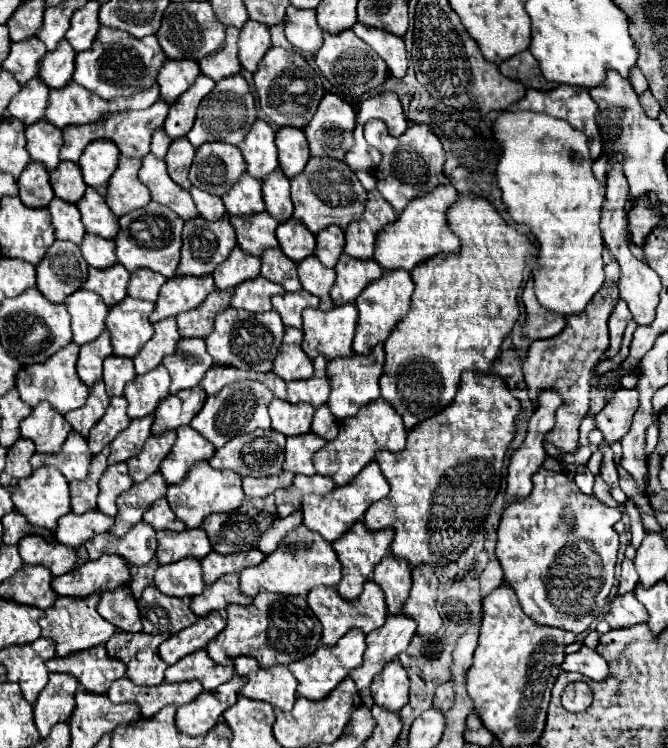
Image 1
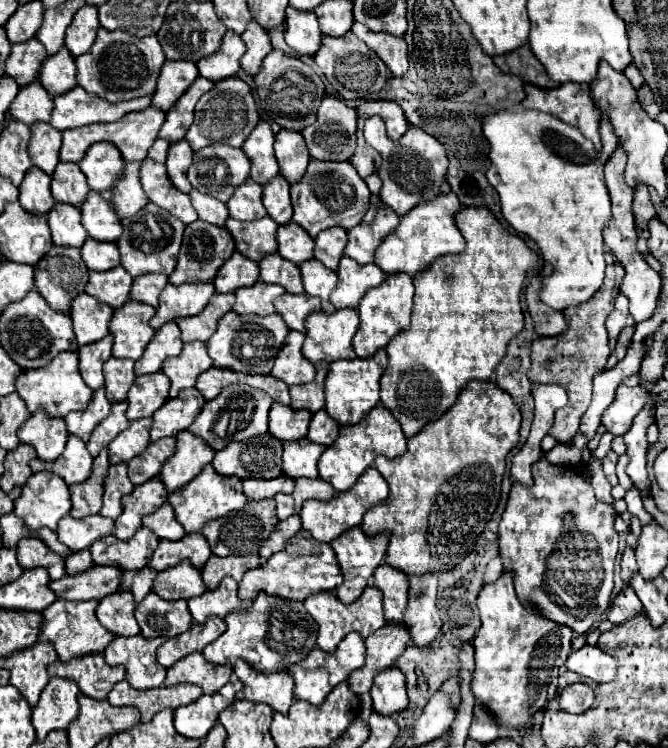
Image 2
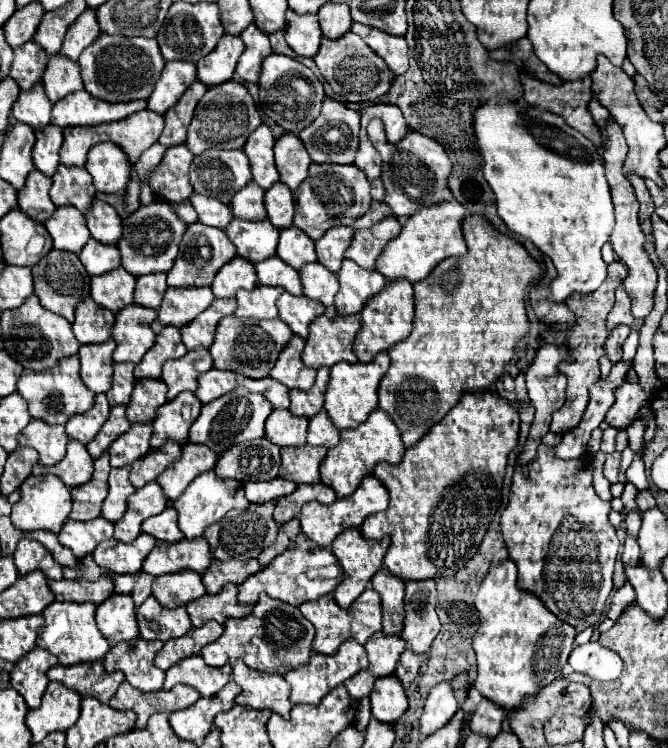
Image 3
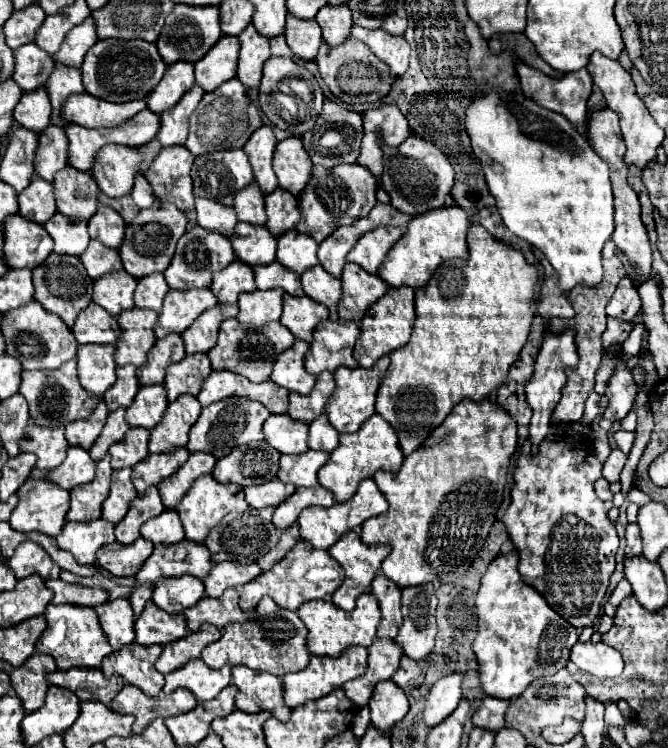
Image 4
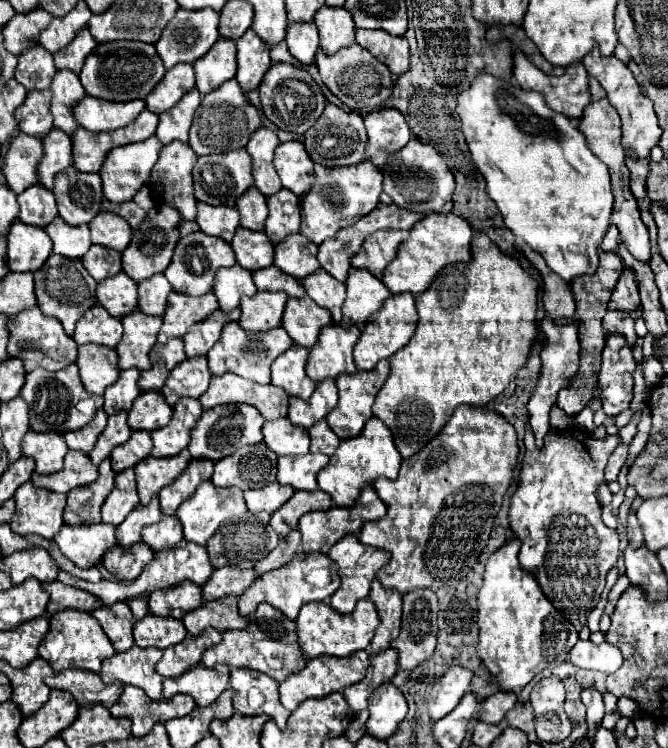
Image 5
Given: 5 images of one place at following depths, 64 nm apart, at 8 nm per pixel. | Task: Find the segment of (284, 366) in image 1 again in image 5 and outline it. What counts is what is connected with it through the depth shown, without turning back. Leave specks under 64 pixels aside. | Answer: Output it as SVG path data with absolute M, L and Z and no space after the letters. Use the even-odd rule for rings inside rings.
M298 344L280 354L272 364L272 384L284 388L288 396L298 396L302 400L308 400L316 388L316 384L312 384L312 380L308 380L304 372L308 354L310 350Z

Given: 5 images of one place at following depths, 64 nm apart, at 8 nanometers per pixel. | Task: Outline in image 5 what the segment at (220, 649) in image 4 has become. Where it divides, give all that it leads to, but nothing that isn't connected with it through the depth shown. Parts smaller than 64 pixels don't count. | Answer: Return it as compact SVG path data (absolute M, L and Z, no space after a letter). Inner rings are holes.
M260 604L254 612L254 618L244 630L228 630L222 634L222 642L212 646L202 656L202 664L212 668L214 664L228 664L230 668L252 668L268 674L276 682L284 682L288 676L300 672L306 666L306 656L296 644L296 622L288 620L272 604Z

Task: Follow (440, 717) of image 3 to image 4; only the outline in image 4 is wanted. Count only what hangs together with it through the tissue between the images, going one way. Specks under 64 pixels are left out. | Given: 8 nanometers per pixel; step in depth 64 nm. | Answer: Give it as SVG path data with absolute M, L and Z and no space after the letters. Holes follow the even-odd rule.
M450 674L440 678L430 688L426 696L426 706L424 706L424 724L428 728L440 724L456 710L462 694L460 684L462 684L462 674Z

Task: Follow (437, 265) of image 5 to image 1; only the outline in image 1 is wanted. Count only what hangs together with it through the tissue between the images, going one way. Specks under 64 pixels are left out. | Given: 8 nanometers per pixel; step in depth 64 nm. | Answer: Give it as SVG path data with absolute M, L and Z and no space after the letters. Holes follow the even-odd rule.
M444 184L440 188L434 188L428 192L428 196L420 196L420 200L412 200L404 212L398 214L398 218L388 224L388 228L382 228L382 232L376 236L376 252L374 260L384 270L412 270L416 264L440 254L440 252L456 252L460 250L460 238L452 234L448 228L446 212L450 204L456 200L456 188L452 184Z

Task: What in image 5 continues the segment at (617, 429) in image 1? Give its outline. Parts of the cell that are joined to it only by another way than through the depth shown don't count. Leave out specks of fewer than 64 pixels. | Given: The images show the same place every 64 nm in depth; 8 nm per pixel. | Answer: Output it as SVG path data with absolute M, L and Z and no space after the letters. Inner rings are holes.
M614 334L606 340L602 354L602 370L598 374L598 394L602 398L602 410L606 416L618 416L628 410L632 402L632 372L636 362L632 358L630 344Z

